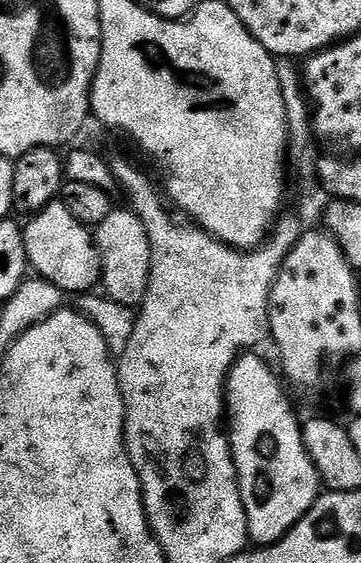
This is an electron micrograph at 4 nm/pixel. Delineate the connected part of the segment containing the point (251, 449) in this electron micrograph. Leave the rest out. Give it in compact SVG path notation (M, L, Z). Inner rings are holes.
M254 351L247 352L230 368L230 375L226 378L224 413L228 418L230 453L234 457L238 486L246 512L246 531L255 546L265 547L282 540L294 528L296 522L313 507L320 496L320 478L304 447L302 425L294 414L285 391L282 390L283 382L279 374L274 374L266 366L265 359L257 357L256 354Z

